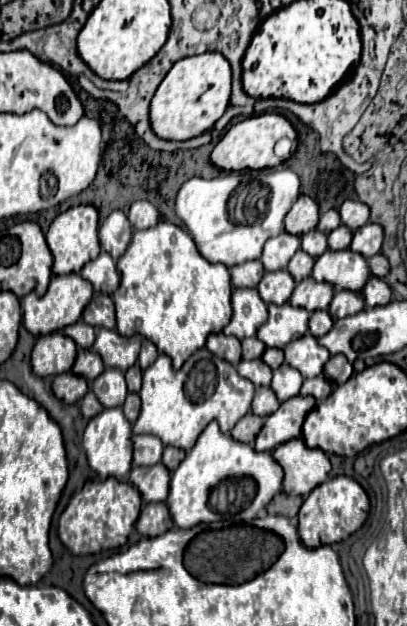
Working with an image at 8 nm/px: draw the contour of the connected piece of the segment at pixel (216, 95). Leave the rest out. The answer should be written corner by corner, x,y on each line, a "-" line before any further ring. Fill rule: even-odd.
204,52
198,56
182,58
172,66
168,76
158,86
152,106
152,130
164,140
190,140
214,128
230,104
232,70
230,62
220,52

